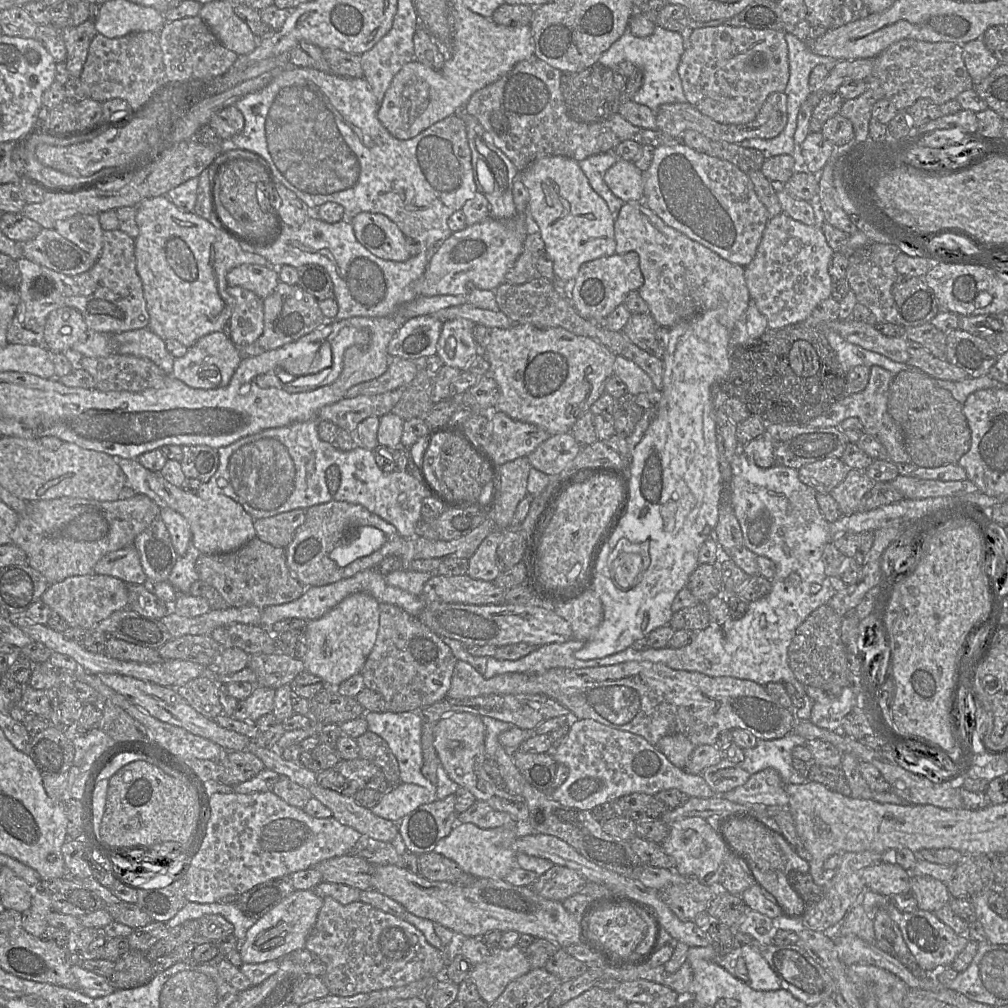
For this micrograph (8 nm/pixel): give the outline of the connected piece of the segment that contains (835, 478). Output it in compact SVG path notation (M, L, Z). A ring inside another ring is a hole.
M830 457L798 470L802 483L814 488L817 493L830 493L846 478L851 468L841 458Z

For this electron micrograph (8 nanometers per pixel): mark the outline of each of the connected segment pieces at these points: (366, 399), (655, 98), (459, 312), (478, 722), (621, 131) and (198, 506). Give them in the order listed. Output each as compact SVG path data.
M397 388L381 394L359 395L343 398L335 403L323 406L318 420L329 420L339 428L355 433L358 424L364 419L381 417L393 409L400 400L405 388Z
M655 25L653 33L644 38L634 36L627 30L599 58L598 62L611 69L622 61L629 61L643 73L643 83L632 101L656 111L663 104L687 102L683 92L678 65L684 52L682 36L677 31Z
M466 302L462 305L452 306L433 313L433 316L442 323L448 320L464 318L475 324L483 324L492 330L493 328L507 329L515 323L500 310L482 309Z
M454 712L440 718L434 725L434 748L451 780L460 787L468 789L477 800L487 802L494 809L507 812L515 821L527 821L529 810L526 800L509 792L505 785L498 787L493 783L484 768L486 760L485 726L481 717L468 712Z
M532 55L517 63L497 81L476 91L465 105L465 111L474 116L491 135L494 145L515 165L524 171L540 156L565 156L583 159L614 149L626 140L640 145L658 147L682 142L659 130L650 130L632 125L619 113L601 122L582 123L573 120L567 112L561 91L562 72Z
M150 472L147 477L147 482L150 489L154 492L155 498L162 505L166 505L175 510L188 521L192 534L191 541L201 552L201 554L220 554L233 552L256 537L254 519L243 509L239 503L234 501L232 498L223 494L219 494L207 499L202 499L196 493L188 493L181 487L177 487L169 483L158 472Z

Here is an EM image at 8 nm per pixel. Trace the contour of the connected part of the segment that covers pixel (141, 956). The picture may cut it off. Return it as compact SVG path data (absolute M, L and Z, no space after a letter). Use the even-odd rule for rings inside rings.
M129 950L115 962L109 981L116 990L125 990L144 986L155 975L152 961L143 952Z

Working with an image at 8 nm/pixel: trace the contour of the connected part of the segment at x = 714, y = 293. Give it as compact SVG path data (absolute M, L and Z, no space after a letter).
M643 201L623 204L614 223L616 253L635 251L639 255L644 283L638 290L647 303L650 314L659 327L673 327L700 313L714 310L720 313L720 323L731 332L750 303L750 293L745 280L745 267L731 263L702 244L665 224Z

